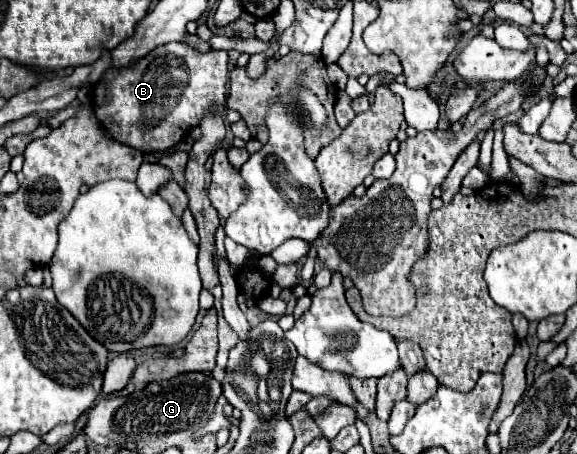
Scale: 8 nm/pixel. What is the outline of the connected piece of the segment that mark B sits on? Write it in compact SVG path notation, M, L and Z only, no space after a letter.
M165 44L125 70L105 72L105 82L95 90L95 110L113 140L145 154L165 152L177 146L205 114L223 114L227 98L227 52L199 54L185 44Z

